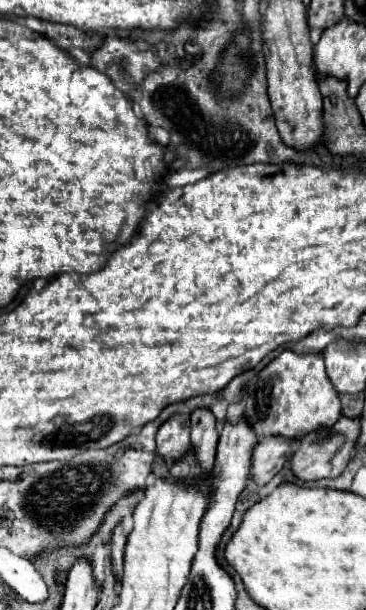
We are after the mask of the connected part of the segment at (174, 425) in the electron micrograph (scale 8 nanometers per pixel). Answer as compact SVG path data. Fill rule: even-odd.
M175 413L171 415L157 433L157 453L171 463L179 451L187 451L189 447L189 415Z

